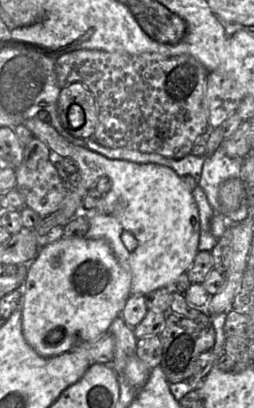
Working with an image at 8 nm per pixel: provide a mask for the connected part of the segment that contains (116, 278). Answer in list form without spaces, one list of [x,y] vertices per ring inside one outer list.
[[[87,237],[60,238],[40,248],[33,259],[22,289],[22,331],[28,345],[42,357],[53,357],[71,351],[73,347],[83,342],[94,341],[108,331],[113,320],[121,316],[130,293],[130,274],[118,263],[107,241],[103,239],[90,239]]]

